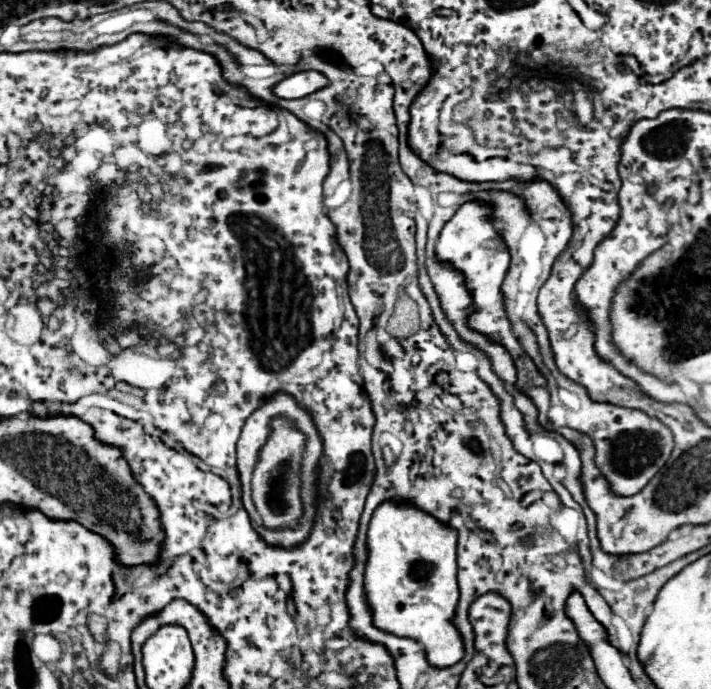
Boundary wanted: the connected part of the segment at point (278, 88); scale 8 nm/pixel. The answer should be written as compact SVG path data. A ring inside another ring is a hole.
M304 70L288 76L274 86L274 94L280 98L304 98L328 86L328 78L316 70Z

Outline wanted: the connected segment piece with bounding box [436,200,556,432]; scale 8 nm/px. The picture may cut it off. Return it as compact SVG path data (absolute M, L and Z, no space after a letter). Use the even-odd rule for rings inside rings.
M472 200L472 202L462 204L458 208L458 212L452 216L452 220L442 228L438 244L436 244L436 254L438 254L438 260L450 260L450 264L466 276L466 286L472 292L474 306L476 306L476 312L468 318L468 324L474 330L478 330L482 334L488 334L492 340L504 344L510 350L510 354L514 356L516 368L518 368L516 386L522 392L526 392L534 400L534 404L538 406L540 424L546 430L556 432L556 426L548 420L550 394L548 394L546 378L540 374L534 360L524 352L524 348L520 346L520 342L512 334L512 324L506 316L502 282L504 282L506 272L510 268L510 250L508 250L506 242L502 240L502 236L498 234L496 226L494 226L492 212L494 212L494 206L490 202L484 202L484 200Z

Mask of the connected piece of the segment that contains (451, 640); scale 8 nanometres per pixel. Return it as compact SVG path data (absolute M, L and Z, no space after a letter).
M396 500L382 502L374 510L374 516L372 516L370 528L368 528L368 564L366 564L364 580L366 580L366 598L370 600L370 610L374 612L374 624L378 624L378 628L382 628L386 632L392 632L396 636L406 636L406 638L418 640L424 646L424 650L426 650L428 662L432 666L436 666L436 668L452 666L452 664L456 664L458 660L464 658L464 640L462 640L460 630L454 626L456 606L458 606L458 600L460 600L460 590L458 590L458 582L456 582L456 572L458 572L458 566L456 566L456 540L458 540L458 532L454 528L442 524L438 518L434 518L432 514L420 510L418 506L408 506L406 502L396 502Z

